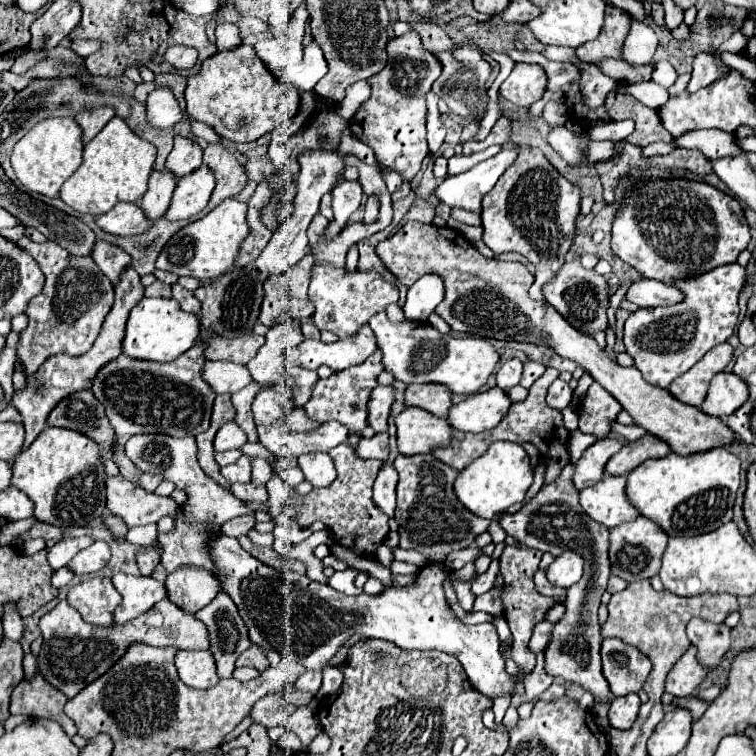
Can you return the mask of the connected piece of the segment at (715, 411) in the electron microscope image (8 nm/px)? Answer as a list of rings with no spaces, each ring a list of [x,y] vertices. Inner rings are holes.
[[[717,373],[711,379],[701,411],[711,417],[727,417],[745,403],[745,397],[749,397],[745,381],[733,373]]]

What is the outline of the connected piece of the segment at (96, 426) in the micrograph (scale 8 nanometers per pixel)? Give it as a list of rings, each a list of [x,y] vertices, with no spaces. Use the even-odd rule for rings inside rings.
[[[77,391],[65,397],[65,401],[61,401],[61,405],[57,405],[57,409],[49,415],[47,425],[73,429],[87,435],[109,457],[115,451],[115,431],[105,415],[105,407],[93,397],[91,391]]]

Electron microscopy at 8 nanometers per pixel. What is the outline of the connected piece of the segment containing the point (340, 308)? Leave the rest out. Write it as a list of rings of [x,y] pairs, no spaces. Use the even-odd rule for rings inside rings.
[[[319,213],[313,217],[309,225],[309,253],[315,257],[313,269],[311,269],[311,285],[309,285],[309,297],[315,303],[313,313],[313,325],[319,331],[331,331],[339,339],[351,337],[357,327],[365,325],[371,315],[383,311],[387,305],[397,303],[399,300],[399,289],[395,283],[385,281],[377,271],[353,271],[349,273],[345,269],[345,253],[353,245],[353,241],[361,241],[373,233],[377,233],[375,223],[355,223],[347,225],[335,239],[323,239],[321,235],[327,229],[327,219]]]

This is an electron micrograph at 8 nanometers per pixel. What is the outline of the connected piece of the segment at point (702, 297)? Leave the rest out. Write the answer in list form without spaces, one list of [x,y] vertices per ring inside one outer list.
[[[739,263],[715,267],[697,277],[679,277],[673,285],[683,291],[685,299],[671,307],[637,309],[625,321],[625,351],[633,357],[635,367],[651,385],[667,389],[673,379],[689,371],[709,349],[725,343],[737,325],[739,293],[745,281],[745,269]]]

